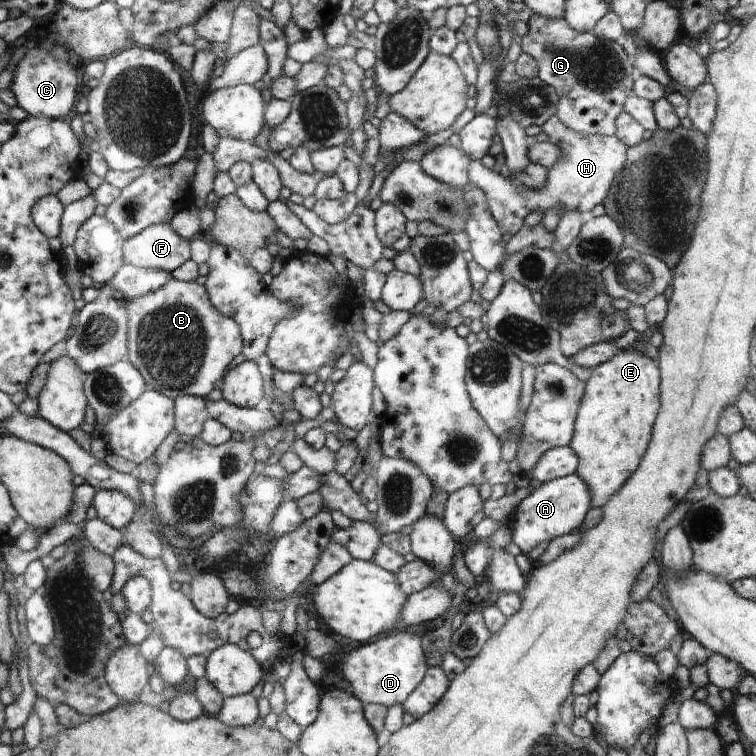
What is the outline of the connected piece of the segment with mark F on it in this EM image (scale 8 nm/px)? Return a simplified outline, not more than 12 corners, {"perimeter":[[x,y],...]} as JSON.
{"perimeter":[[172,223],[125,244],[125,264],[174,272],[193,258]]}

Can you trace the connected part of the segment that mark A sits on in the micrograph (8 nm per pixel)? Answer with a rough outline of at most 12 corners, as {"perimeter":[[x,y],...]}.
{"perimeter":[[569,474],[533,490],[505,523],[526,555],[581,530],[591,487]]}

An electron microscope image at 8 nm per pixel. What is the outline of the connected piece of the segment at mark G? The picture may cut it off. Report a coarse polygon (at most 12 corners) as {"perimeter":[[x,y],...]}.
{"perimeter":[[531,14],[519,43],[580,134],[614,136],[632,64],[612,40]]}

